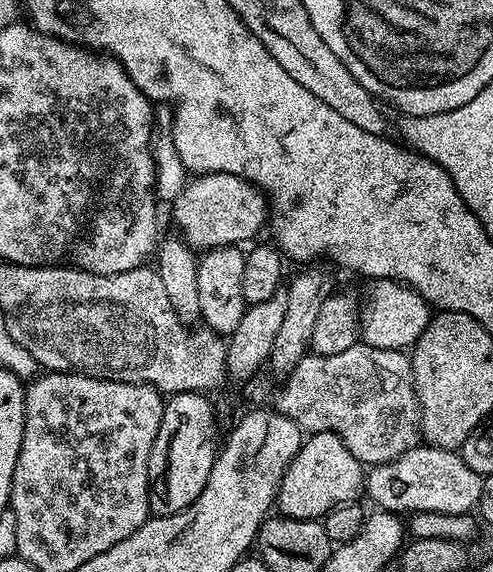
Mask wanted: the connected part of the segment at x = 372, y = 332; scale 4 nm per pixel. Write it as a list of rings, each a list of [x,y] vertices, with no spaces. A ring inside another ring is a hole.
[[[376,279],[369,285],[358,305],[359,340],[370,347],[411,350],[434,316],[428,302],[403,281]]]

